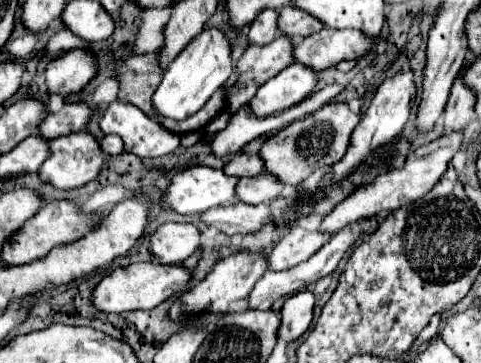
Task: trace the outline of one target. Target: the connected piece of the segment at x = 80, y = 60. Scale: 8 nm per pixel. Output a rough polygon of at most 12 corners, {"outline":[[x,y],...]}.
{"outline":[[89,49],[49,61],[47,93],[79,93],[97,73]]}

